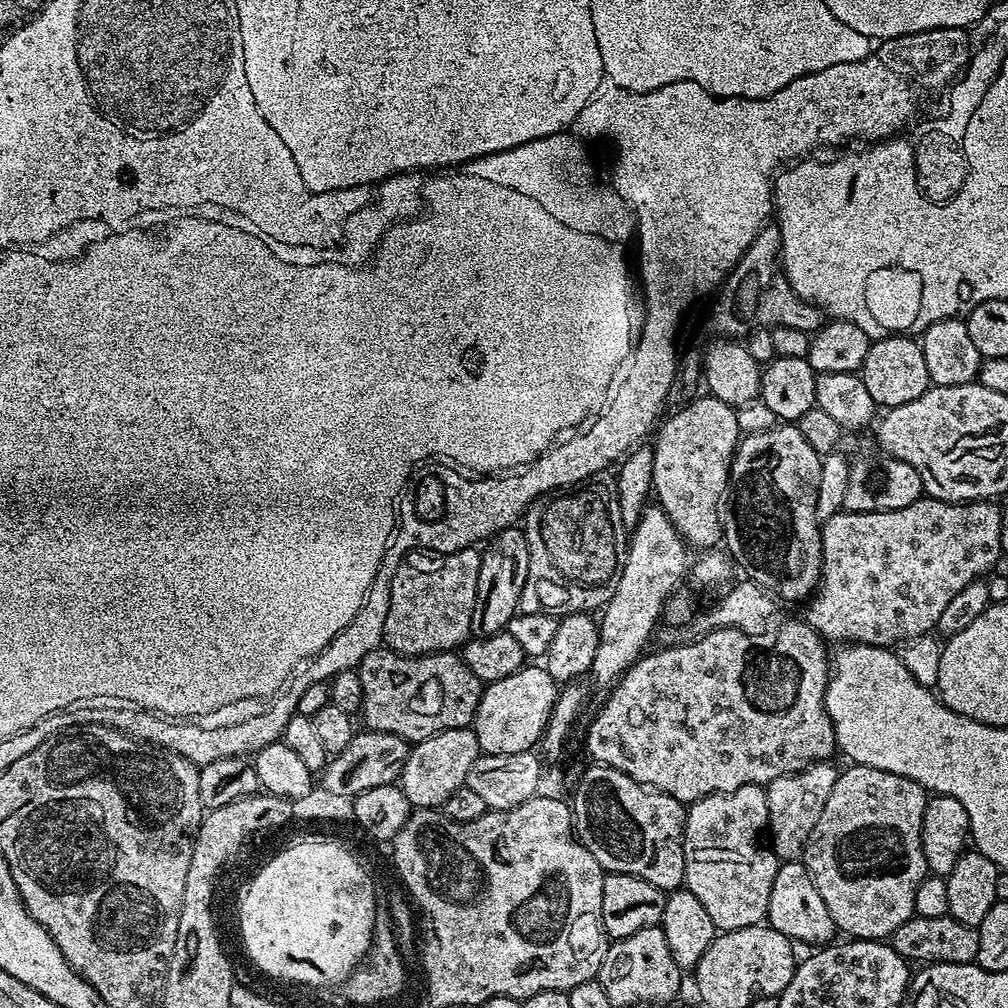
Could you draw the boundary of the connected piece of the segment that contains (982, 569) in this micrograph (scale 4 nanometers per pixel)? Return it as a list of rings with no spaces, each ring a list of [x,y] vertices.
[[[921,498],[902,510],[841,510],[823,521],[822,558],[828,556],[828,568],[840,568],[840,576],[852,576],[852,580],[872,576],[880,584],[880,604],[892,604],[892,643],[896,646],[929,635],[954,596],[995,569],[996,559],[1002,556],[1002,508],[996,504],[992,500],[951,504]]]

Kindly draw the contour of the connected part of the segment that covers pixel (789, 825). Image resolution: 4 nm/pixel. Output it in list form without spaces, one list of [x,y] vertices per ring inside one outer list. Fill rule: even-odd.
[[[832,762],[808,764],[802,770],[787,772],[785,776],[774,778],[767,784],[766,806],[768,807],[768,826],[766,836],[770,841],[772,851],[776,853],[777,860],[781,862],[787,862],[787,860],[799,861],[803,857],[804,847],[810,838],[810,830],[814,830],[814,822],[818,822],[826,798],[830,794],[830,790],[834,790],[834,782],[838,775],[838,768],[835,768],[834,765],[835,763]]]

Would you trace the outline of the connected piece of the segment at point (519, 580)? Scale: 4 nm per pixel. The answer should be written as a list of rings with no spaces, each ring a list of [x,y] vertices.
[[[523,527],[504,528],[483,545],[478,570],[478,590],[475,592],[474,611],[471,614],[471,630],[475,637],[484,639],[503,631],[517,615],[529,566],[530,550]]]

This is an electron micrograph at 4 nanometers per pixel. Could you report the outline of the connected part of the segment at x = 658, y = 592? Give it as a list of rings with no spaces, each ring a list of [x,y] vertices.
[[[658,506],[645,507],[636,527],[631,529],[622,556],[618,586],[598,616],[598,648],[590,671],[598,687],[609,689],[640,659],[649,647],[648,639],[651,636],[653,639],[657,631],[665,601],[677,591],[679,584],[676,583],[683,576],[685,579],[689,568],[689,549],[670,518],[666,518]]]

